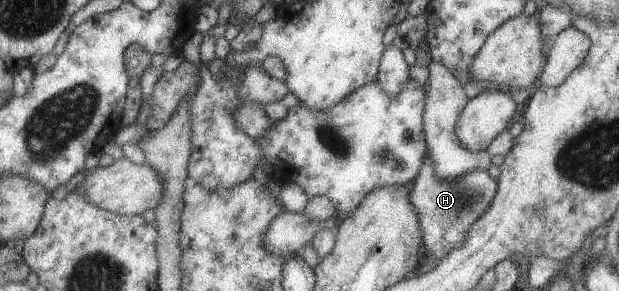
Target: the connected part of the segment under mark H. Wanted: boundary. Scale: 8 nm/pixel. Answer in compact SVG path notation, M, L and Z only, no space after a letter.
M423 152L421 167L418 169L408 193L410 206L414 209L421 230L421 241L425 254L430 254L432 258L439 261L447 252L462 244L466 233L477 218L490 206L497 191L497 180L493 180L486 169L470 169L460 176L451 179L439 179L433 160L429 157L429 152Z

